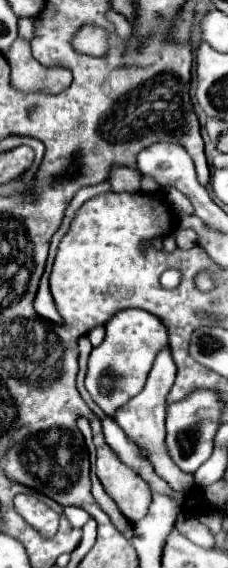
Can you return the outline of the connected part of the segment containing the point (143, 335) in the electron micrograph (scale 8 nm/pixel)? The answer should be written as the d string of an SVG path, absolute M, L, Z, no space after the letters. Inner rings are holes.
M127 308L117 312L107 324L105 324L105 338L103 342L93 348L91 356L89 356L89 370L85 376L85 386L91 394L91 398L101 406L101 410L107 416L113 416L113 412L123 406L129 398L137 396L147 380L147 374L153 366L155 354L159 352L159 346L167 344L167 330L163 326L163 322L149 314L147 310L139 310L139 308ZM105 368L115 368L115 380L111 384L109 394L101 392L101 376L105 372Z

